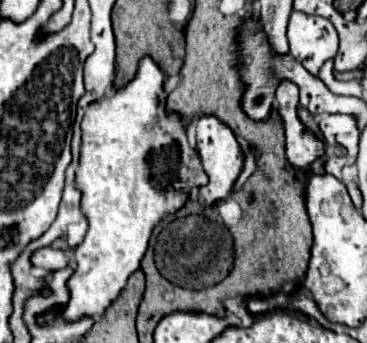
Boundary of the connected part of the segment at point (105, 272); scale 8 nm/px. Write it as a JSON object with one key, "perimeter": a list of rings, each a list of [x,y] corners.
{"perimeter":[[[147,54],[139,60],[137,76],[111,96],[103,96],[85,110],[81,130],[81,156],[75,174],[75,186],[81,190],[81,208],[89,220],[89,232],[75,248],[77,270],[69,278],[71,302],[63,310],[65,320],[79,320],[83,316],[97,318],[125,288],[127,278],[139,268],[153,228],[167,216],[175,214],[195,192],[207,184],[207,174],[201,168],[199,152],[189,144],[187,122],[177,112],[167,112],[167,92],[163,88],[167,76],[163,68]]]}

